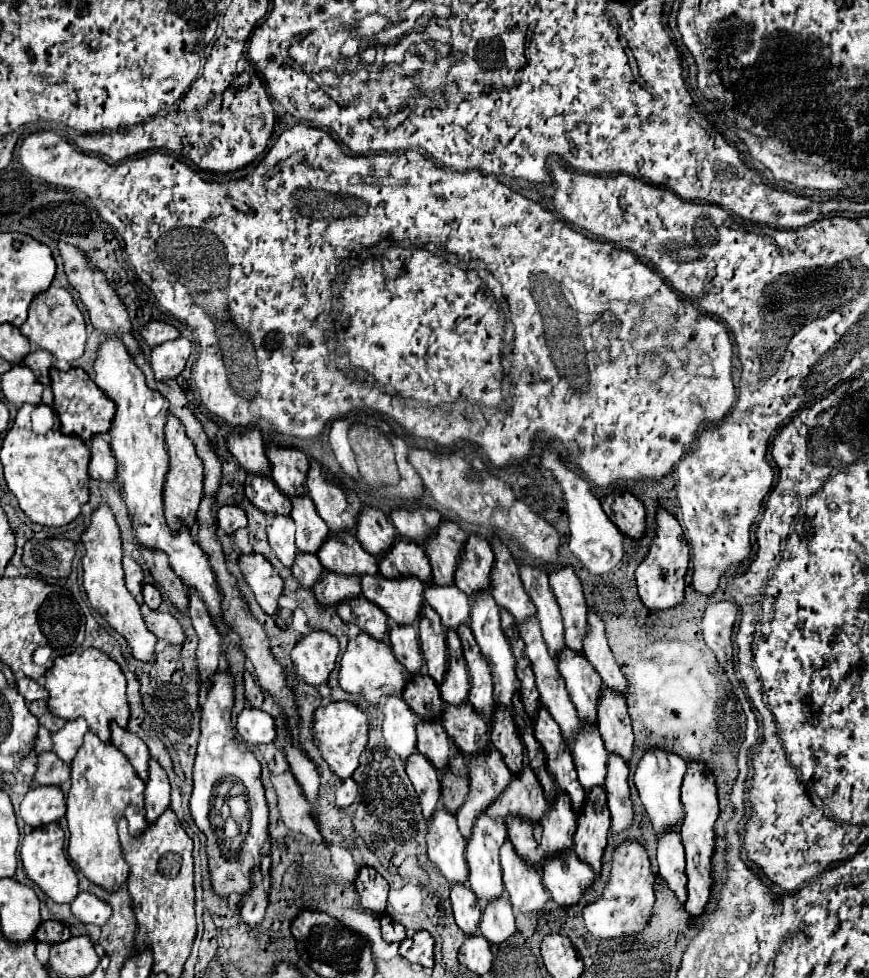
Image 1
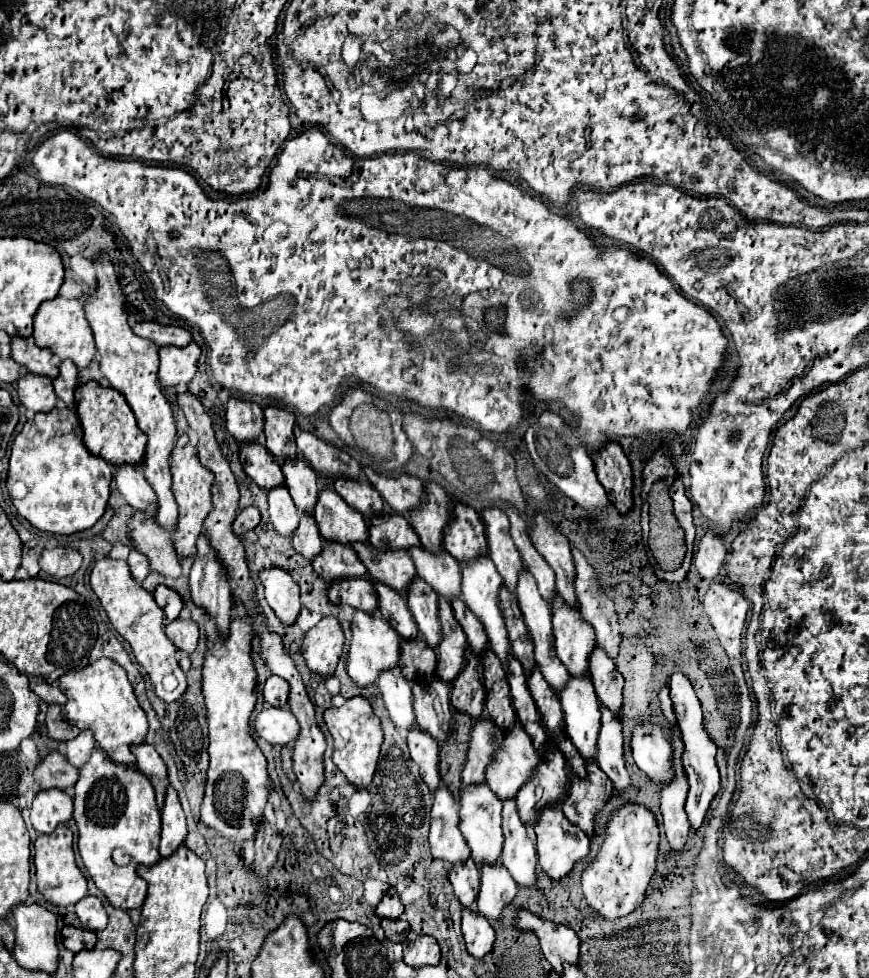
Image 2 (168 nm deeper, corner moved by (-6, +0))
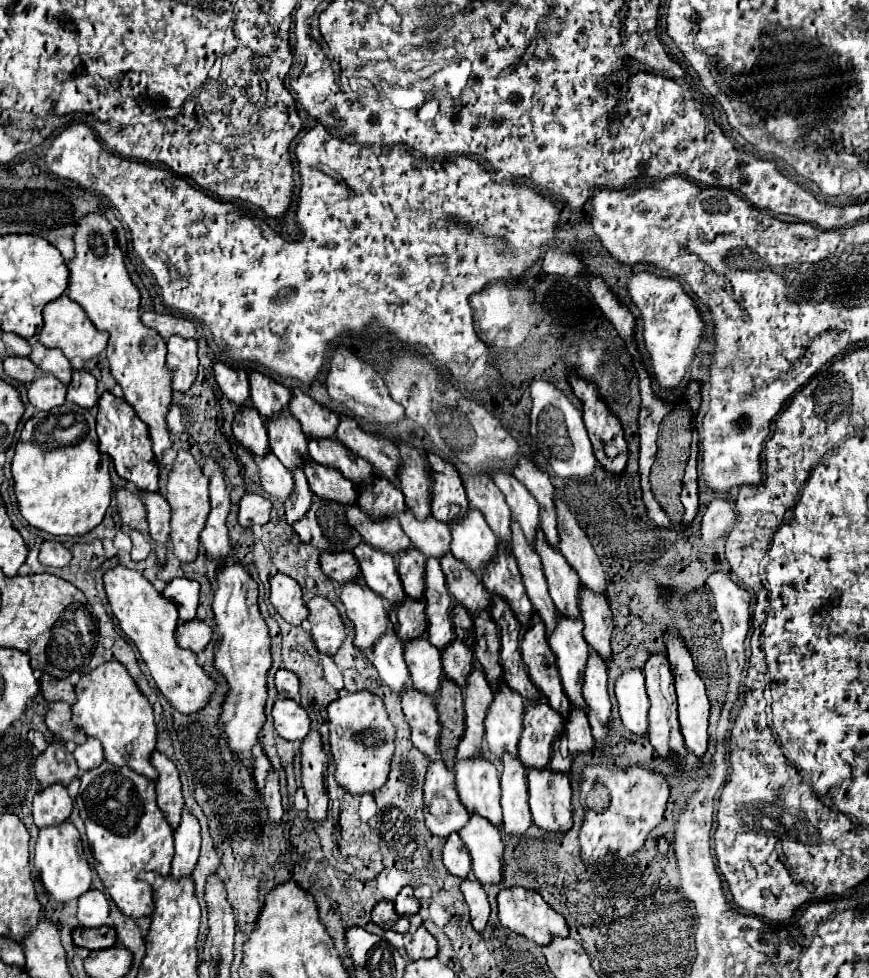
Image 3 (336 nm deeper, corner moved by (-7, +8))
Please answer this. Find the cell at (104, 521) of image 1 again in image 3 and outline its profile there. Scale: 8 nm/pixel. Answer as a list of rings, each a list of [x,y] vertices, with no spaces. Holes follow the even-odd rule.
[[[122,565],[110,569],[104,575],[106,595],[112,607],[114,617],[118,619],[120,629],[132,639],[136,645],[142,661],[146,663],[152,679],[156,681],[160,693],[170,701],[174,709],[184,715],[200,713],[216,691],[216,681],[204,671],[202,665],[196,661],[196,653],[178,647],[176,643],[176,625],[178,625],[178,611],[164,599],[154,585],[144,579],[138,571],[126,569]]]

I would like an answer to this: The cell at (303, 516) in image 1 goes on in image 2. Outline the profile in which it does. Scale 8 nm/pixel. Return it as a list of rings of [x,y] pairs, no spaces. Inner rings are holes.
[[[299,459],[299,463],[283,463],[281,469],[297,511],[313,515],[319,497],[319,479],[315,479],[315,471],[311,471],[303,459]]]

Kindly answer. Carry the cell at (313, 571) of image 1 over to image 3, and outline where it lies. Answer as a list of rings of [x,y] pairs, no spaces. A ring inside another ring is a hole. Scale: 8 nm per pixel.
[[[296,467],[292,471],[292,477],[294,477],[294,491],[284,501],[286,519],[288,519],[290,525],[294,523],[294,519],[300,519],[300,515],[304,515],[304,511],[308,511],[310,501],[312,501],[312,491],[308,487],[308,481],[306,481],[306,475],[304,475],[302,467]]]

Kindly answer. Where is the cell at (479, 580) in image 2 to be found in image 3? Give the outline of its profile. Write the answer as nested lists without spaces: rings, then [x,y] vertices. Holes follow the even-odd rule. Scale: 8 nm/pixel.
[[[468,509],[460,519],[450,521],[450,531],[450,551],[456,555],[456,559],[464,561],[474,573],[480,575],[480,567],[492,559],[498,543],[484,515],[478,509]]]

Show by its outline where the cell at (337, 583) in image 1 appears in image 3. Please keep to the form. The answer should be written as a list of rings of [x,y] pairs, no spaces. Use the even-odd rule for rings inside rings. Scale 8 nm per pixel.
[[[318,495],[312,497],[308,513],[294,523],[294,531],[304,543],[312,543],[320,551],[352,551],[362,543],[360,533],[346,519],[344,507]]]

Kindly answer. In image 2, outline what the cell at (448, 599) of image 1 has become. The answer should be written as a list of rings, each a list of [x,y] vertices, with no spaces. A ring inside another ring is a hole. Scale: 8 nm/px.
[[[411,551],[413,563],[417,567],[417,575],[431,585],[431,589],[445,597],[447,601],[453,601],[461,593],[461,567],[451,555],[443,555],[443,559],[435,559],[431,551]]]

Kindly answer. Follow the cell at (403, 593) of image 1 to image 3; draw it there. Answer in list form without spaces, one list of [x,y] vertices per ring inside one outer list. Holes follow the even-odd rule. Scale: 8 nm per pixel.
[[[356,503],[346,507],[346,517],[352,527],[356,527],[356,531],[364,537],[366,543],[384,553],[396,555],[396,551],[406,551],[412,545],[410,539],[404,535],[398,517],[376,521],[370,515],[364,515],[364,511]]]

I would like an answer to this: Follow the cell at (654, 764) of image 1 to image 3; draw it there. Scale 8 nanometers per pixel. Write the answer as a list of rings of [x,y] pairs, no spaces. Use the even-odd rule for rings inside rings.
[[[640,669],[624,671],[614,685],[618,699],[620,719],[632,733],[644,733],[648,729],[648,695],[644,687],[644,673]]]

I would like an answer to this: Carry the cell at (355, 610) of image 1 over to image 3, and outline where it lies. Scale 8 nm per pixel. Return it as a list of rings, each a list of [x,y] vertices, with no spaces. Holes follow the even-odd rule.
[[[322,551],[320,553],[320,565],[322,571],[330,577],[336,579],[338,583],[344,581],[356,581],[360,575],[360,567],[356,563],[356,557],[350,551]]]

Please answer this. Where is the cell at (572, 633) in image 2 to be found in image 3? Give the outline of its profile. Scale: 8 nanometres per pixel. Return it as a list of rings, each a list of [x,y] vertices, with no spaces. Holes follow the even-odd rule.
[[[540,527],[536,531],[534,547],[542,559],[544,575],[546,575],[548,587],[550,587],[550,597],[552,597],[556,609],[562,615],[568,615],[572,619],[580,617],[580,611],[578,611],[580,579],[578,579],[576,571],[568,565],[568,561],[564,559],[564,555],[558,549],[548,545],[548,539],[544,537]]]

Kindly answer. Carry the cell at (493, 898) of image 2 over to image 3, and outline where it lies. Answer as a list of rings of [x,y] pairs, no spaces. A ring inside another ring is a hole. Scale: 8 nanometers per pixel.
[[[472,813],[468,823],[460,829],[460,837],[466,843],[472,857],[472,873],[480,883],[498,883],[502,879],[504,863],[500,831],[486,817]]]

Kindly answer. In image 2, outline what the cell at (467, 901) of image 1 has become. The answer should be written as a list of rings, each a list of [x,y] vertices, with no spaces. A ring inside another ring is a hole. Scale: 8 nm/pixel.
[[[471,859],[459,867],[449,871],[449,881],[455,889],[455,897],[463,905],[463,909],[471,909],[477,895],[479,895],[479,869]]]

